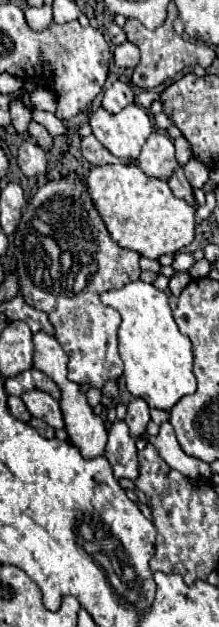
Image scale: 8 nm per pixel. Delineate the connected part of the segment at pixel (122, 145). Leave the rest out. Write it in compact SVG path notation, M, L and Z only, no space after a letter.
M136 103L122 109L118 115L110 115L106 109L98 109L88 119L94 137L120 159L136 161L142 145L152 133L148 111Z

